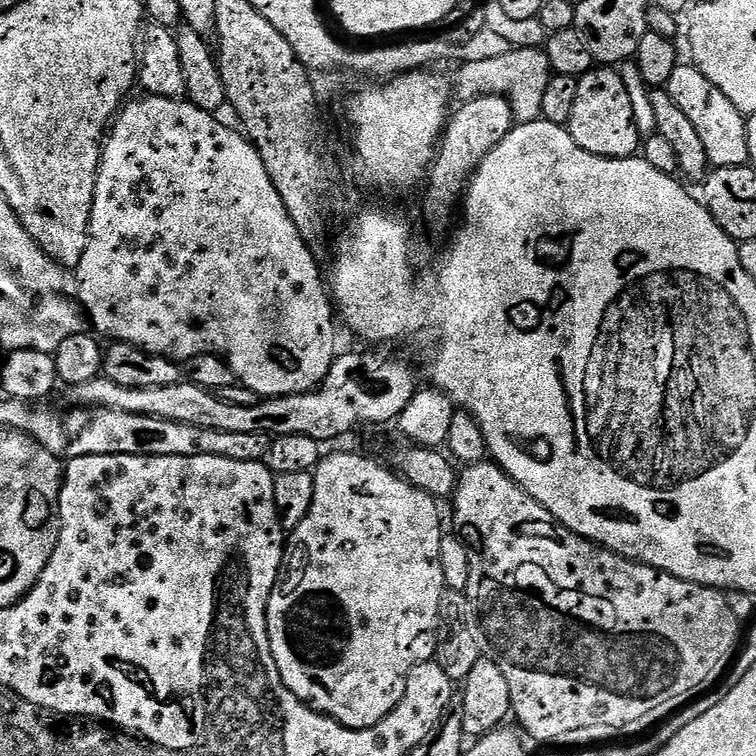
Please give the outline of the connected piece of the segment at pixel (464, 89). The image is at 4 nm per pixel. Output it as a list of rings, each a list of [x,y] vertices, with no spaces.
[[[517,48],[502,58],[463,63],[459,70],[459,101],[468,103],[478,97],[503,96],[519,125],[533,125],[543,117],[546,94],[554,75],[545,49]]]

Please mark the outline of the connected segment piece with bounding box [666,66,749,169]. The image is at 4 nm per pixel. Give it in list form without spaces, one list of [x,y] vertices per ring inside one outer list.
[[[677,66],[667,90],[670,98],[678,102],[678,107],[685,112],[686,118],[698,130],[698,138],[702,138],[702,146],[706,146],[706,158],[713,169],[743,168],[749,163],[748,158],[748,120],[744,113],[706,78],[695,66]]]

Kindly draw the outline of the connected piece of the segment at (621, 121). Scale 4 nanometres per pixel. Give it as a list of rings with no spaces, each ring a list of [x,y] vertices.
[[[593,70],[583,77],[570,131],[582,150],[604,160],[631,160],[641,151],[642,137],[634,118],[634,106],[630,106],[630,94],[619,71]]]

